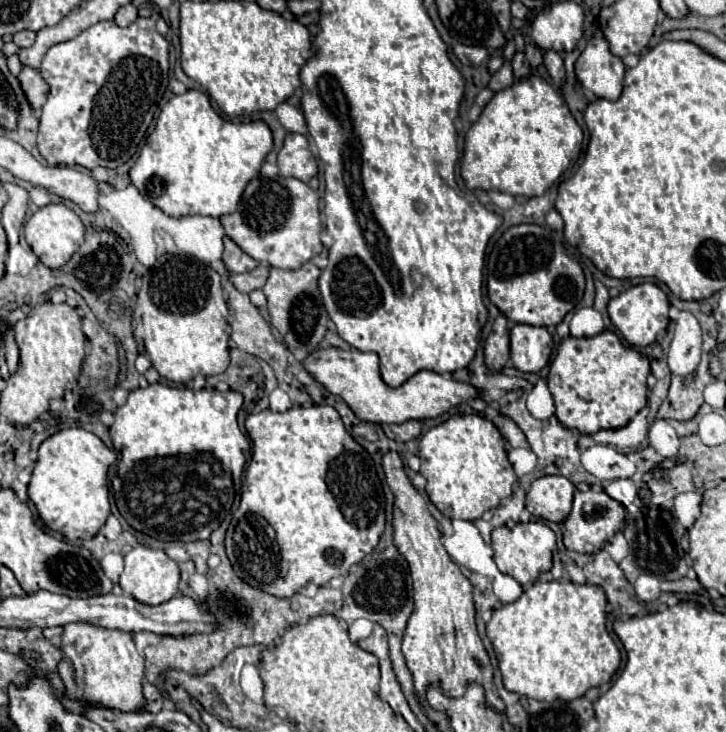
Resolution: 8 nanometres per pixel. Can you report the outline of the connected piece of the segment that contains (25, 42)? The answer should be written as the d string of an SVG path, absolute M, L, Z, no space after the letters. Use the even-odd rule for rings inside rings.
M21 30L13 36L13 42L21 48L29 48L35 42L35 32L33 30Z

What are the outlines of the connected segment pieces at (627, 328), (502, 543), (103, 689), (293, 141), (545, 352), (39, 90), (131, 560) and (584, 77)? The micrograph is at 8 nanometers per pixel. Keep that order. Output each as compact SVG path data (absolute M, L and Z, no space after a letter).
M653 282L637 284L633 288L625 290L623 294L611 298L607 304L607 312L609 312L609 318L615 324L615 328L625 336L625 340L631 346L653 344L657 340L657 334L663 332L669 324L669 316L667 316L669 300L663 294L663 290L659 286L655 286Z
M527 522L527 524L515 524L513 530L509 530L507 526L501 526L501 528L495 528L493 530L493 542L491 542L491 548L493 548L493 560L497 564L497 568L503 572L503 574L509 574L513 576L521 586L529 586L533 584L539 574L551 570L551 556L553 556L553 550L557 546L557 538L555 538L555 532L545 524L545 522Z
M73 622L65 626L61 638L61 650L65 658L75 664L75 682L87 702L117 708L121 712L139 712L139 708L145 704L145 698L141 694L145 660L143 654L135 648L131 634L125 634L121 630L107 630L89 622Z
M287 134L277 164L281 176L293 176L301 182L309 182L317 174L315 156L309 148L307 136L303 134Z
M515 324L511 328L511 362L521 372L539 372L549 364L553 338L547 328Z
M23 66L21 74L19 74L17 78L19 78L21 88L23 88L25 96L29 98L33 110L41 110L43 102L47 100L49 86L47 86L47 82L43 82L39 70L35 70L35 68L31 68L31 66Z
M135 546L129 554L125 554L125 570L119 580L125 594L133 596L137 602L157 606L171 600L179 590L179 568L177 564L163 552L147 546Z
M593 36L575 62L575 76L597 98L615 100L623 88L625 64L611 54L603 36Z

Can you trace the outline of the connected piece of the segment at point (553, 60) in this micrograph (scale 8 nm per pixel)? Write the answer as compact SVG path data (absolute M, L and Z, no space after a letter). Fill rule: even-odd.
M545 52L545 68L551 74L553 82L561 86L565 82L565 68L563 68L563 58L557 52Z

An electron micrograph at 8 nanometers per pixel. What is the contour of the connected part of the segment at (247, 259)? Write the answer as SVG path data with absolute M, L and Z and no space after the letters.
M223 238L223 244L225 244L225 250L223 250L223 262L227 266L227 270L231 274L239 274L239 272L247 272L247 270L253 270L259 262L253 260L247 252L243 252L231 238Z

